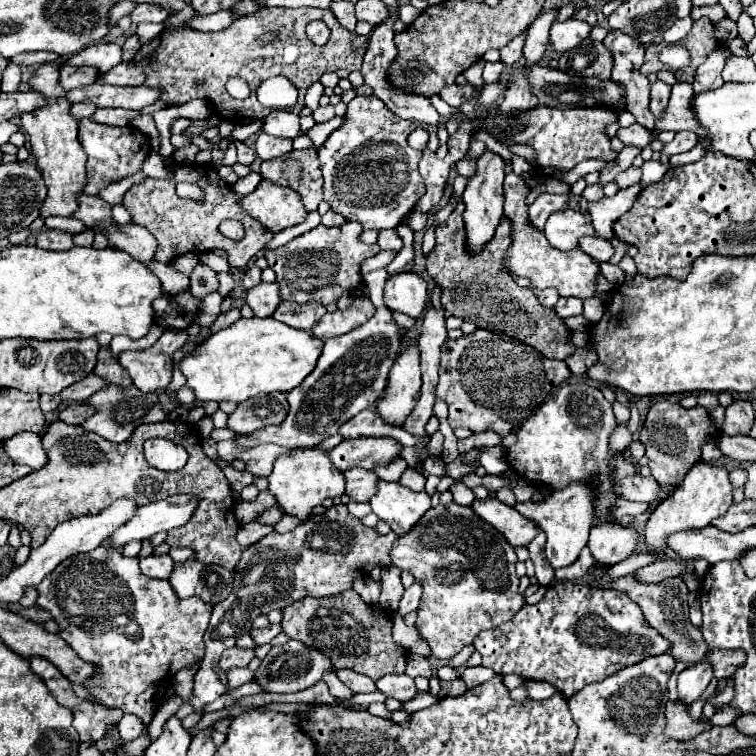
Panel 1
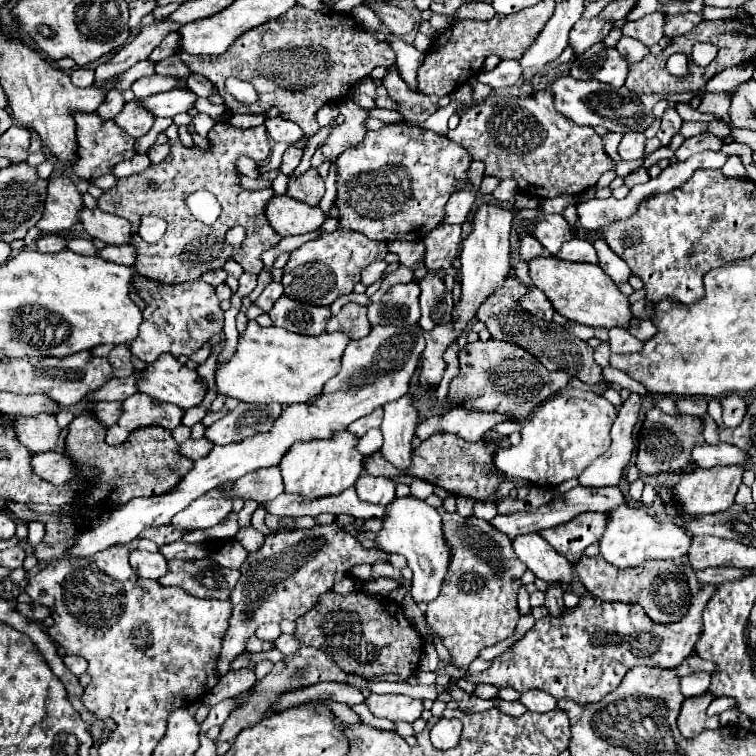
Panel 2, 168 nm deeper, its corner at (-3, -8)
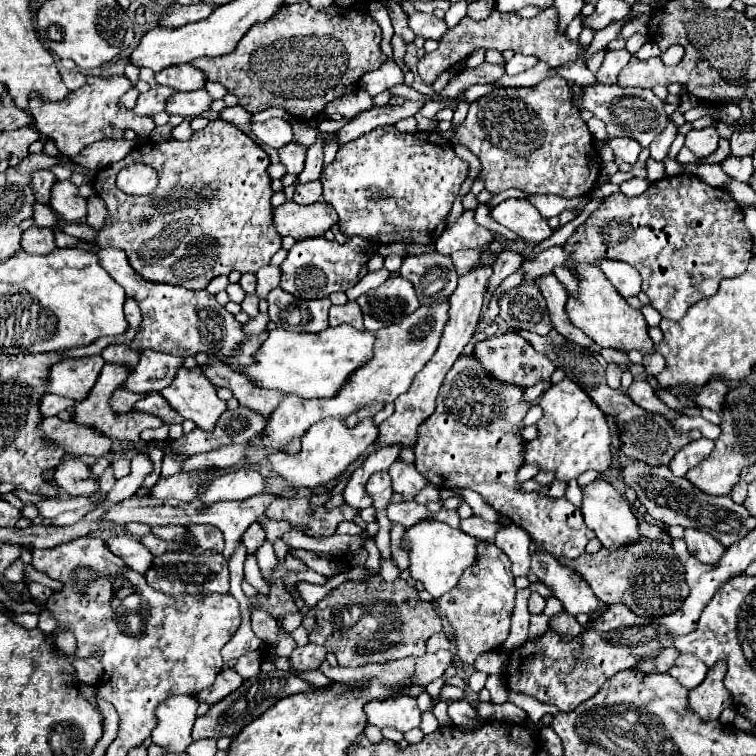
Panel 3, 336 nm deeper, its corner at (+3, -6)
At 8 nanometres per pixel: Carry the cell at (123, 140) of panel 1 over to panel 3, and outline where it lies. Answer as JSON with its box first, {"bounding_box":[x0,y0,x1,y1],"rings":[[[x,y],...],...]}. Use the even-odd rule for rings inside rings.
{"bounding_box":[30,75,156,157],"rings":[[[90,75],[84,87],[68,93],[68,97],[62,101],[44,101],[38,93],[30,95],[30,115],[36,121],[36,129],[50,137],[58,151],[68,157],[76,157],[86,145],[94,141],[122,139],[124,129],[141,131],[141,139],[147,139],[156,126],[152,118],[136,115],[134,111],[120,105],[122,93],[126,93],[130,87],[132,85],[124,75],[110,79]]]}

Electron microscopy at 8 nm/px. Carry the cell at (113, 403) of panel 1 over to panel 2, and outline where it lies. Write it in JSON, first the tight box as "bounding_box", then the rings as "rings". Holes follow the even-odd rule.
{"bounding_box":[106,393,184,447],"rings":[[[134,393],[122,403],[122,415],[106,429],[106,443],[112,447],[122,445],[128,435],[140,427],[160,425],[164,429],[176,429],[182,421],[184,411],[170,403],[154,403],[144,393]]]}

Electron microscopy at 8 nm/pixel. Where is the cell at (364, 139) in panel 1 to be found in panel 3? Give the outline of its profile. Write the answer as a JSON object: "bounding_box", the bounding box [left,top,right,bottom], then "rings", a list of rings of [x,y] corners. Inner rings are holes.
{"bounding_box":[320,125,468,245],"rings":[[[388,125],[340,145],[336,159],[324,167],[320,183],[324,187],[322,199],[330,203],[338,213],[342,235],[362,237],[370,243],[380,245],[390,245],[396,241],[430,245],[436,243],[436,239],[442,235],[446,227],[446,217],[466,177],[468,165],[456,157],[450,141],[446,141],[440,133],[400,133],[396,127]]]}

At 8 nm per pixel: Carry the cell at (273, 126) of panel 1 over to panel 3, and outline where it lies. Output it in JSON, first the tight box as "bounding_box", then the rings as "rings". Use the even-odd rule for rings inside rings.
{"bounding_box":[250,119,292,149],"rings":[[[268,119],[264,123],[250,123],[252,133],[268,147],[280,149],[292,141],[292,127],[284,119]]]}

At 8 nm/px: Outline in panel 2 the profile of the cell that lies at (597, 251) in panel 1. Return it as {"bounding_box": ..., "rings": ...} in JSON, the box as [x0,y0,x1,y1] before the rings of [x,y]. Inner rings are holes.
{"bounding_box":[556,237,598,265],"rings":[[[574,237],[572,241],[566,241],[566,245],[562,245],[556,257],[564,261],[584,261],[584,263],[594,263],[594,265],[598,263],[598,255],[592,243],[578,237]]]}

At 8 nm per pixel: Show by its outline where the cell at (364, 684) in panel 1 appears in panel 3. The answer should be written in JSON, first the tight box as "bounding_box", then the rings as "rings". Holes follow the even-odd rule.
{"bounding_box":[192,671,312,739],"rings":[[[270,671],[270,673],[258,673],[254,675],[252,679],[246,679],[232,695],[224,697],[220,703],[216,705],[210,705],[208,713],[198,717],[196,723],[194,723],[194,729],[192,729],[192,739],[206,739],[206,737],[212,737],[212,739],[220,739],[220,737],[230,737],[234,739],[248,723],[252,723],[254,719],[258,719],[266,709],[270,709],[276,701],[284,699],[286,695],[294,695],[294,693],[304,693],[312,689],[310,683],[302,681],[300,677],[296,675],[290,675],[290,673],[284,673],[284,671]]]}

